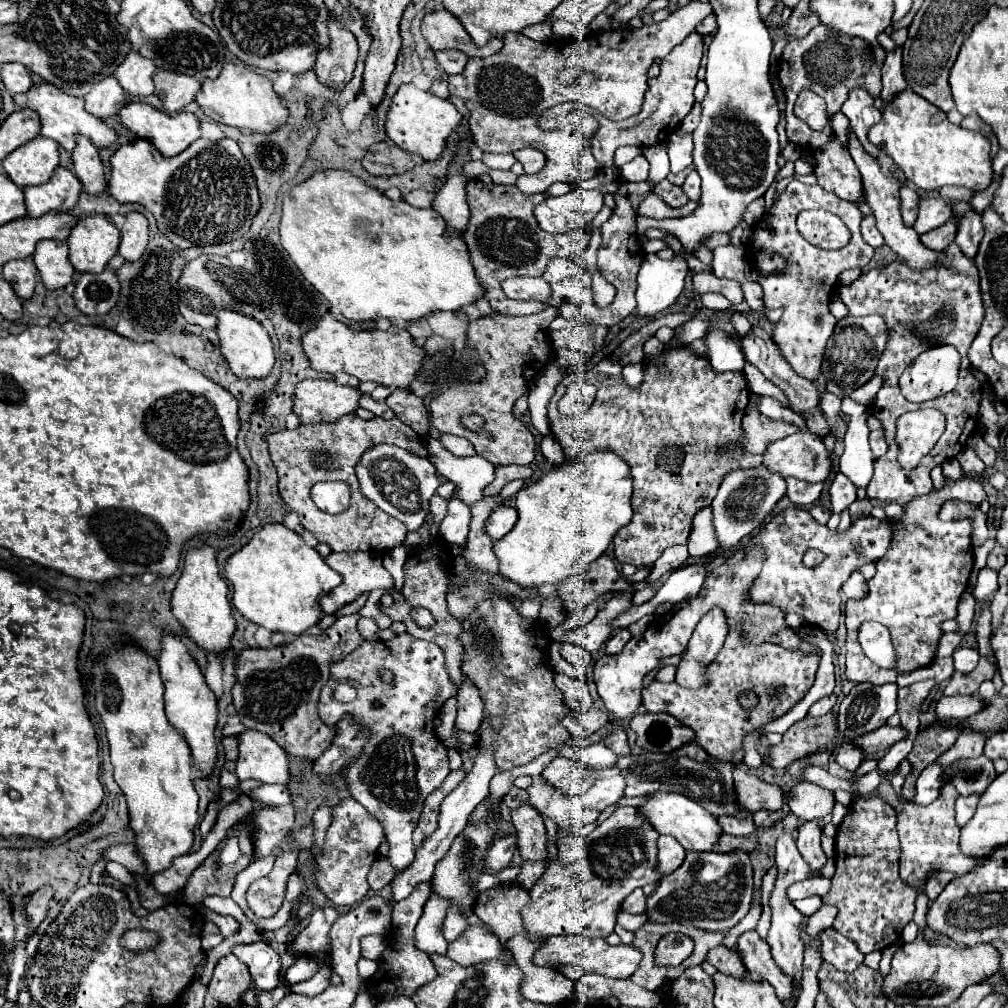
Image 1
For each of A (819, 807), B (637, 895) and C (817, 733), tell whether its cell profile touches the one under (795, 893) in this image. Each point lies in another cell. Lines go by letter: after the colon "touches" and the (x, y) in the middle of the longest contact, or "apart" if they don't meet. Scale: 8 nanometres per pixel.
A: apart
B: apart
C: apart

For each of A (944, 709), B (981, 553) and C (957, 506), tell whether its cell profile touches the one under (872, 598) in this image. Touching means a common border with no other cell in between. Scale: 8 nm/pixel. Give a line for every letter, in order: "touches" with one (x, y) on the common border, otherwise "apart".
A: apart
B: touches (972, 568)
C: touches (959, 520)

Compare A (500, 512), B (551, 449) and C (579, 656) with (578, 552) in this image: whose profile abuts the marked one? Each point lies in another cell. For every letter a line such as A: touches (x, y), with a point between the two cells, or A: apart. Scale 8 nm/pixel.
A: touches (512, 528)
B: touches (557, 465)
C: apart

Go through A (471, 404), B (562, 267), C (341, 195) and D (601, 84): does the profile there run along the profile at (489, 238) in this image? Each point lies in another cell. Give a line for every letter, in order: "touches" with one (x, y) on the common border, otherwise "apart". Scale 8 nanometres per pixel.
A: touches (511, 314)
B: touches (565, 258)
C: touches (473, 266)
D: touches (527, 193)

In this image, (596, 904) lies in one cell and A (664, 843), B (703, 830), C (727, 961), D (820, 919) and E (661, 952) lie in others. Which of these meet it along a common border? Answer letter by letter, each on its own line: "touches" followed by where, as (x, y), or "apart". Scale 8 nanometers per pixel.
A: touches (655, 858)
B: touches (646, 822)
C: apart
D: apart
E: apart

